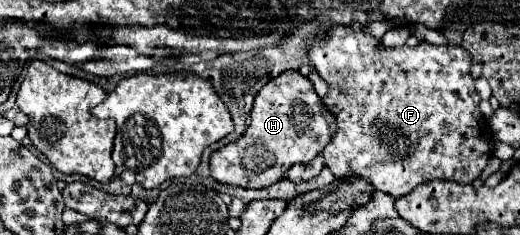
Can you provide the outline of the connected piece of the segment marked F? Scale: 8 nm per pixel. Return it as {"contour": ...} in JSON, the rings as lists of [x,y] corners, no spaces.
{"contour":[[[332,25],[328,29],[320,27],[316,31],[316,35],[304,39],[304,45],[306,45],[306,55],[310,59],[310,65],[320,73],[322,79],[326,79],[330,83],[330,93],[328,93],[328,97],[324,97],[324,105],[336,117],[338,129],[336,129],[336,135],[332,137],[330,145],[326,145],[326,149],[324,149],[324,165],[334,173],[334,177],[340,179],[344,175],[358,175],[362,179],[368,179],[376,189],[386,191],[390,195],[398,195],[398,197],[410,193],[418,183],[426,183],[426,181],[432,181],[432,179],[440,179],[440,181],[452,179],[456,183],[468,185],[476,177],[480,177],[480,173],[484,171],[488,159],[492,155],[492,131],[490,131],[484,115],[478,109],[480,97],[474,89],[474,79],[470,75],[470,55],[464,47],[454,45],[454,43],[440,45],[440,47],[430,45],[430,43],[418,43],[416,47],[402,45],[402,47],[396,47],[396,49],[388,49],[378,39],[374,39],[370,35],[364,35],[360,29],[344,27],[344,25]]]}

